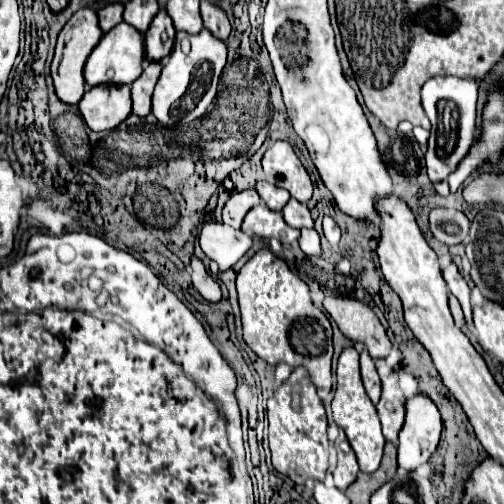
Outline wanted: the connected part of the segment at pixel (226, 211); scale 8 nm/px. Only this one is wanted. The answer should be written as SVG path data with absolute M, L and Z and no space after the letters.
M248 188L248 190L242 190L238 194L232 194L230 200L226 202L226 206L222 208L222 218L224 218L224 224L232 226L232 228L240 228L244 216L248 214L250 208L254 208L256 204L260 204L258 200L258 192L254 188Z

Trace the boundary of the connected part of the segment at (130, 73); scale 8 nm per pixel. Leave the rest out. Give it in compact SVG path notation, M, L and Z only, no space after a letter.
M120 22L102 36L98 46L88 56L84 66L84 82L86 86L98 86L98 84L130 86L142 74L142 64L144 64L144 36L130 24Z

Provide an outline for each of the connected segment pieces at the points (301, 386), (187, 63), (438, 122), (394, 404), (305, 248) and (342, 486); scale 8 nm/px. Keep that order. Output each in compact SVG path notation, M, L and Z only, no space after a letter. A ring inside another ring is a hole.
M306 368L292 370L290 378L268 398L268 438L272 466L286 474L292 482L304 484L306 480L324 480L328 470L327 416L308 378Z
M202 30L196 36L178 32L174 50L168 56L168 60L162 64L162 74L152 94L152 114L158 120L158 124L170 130L178 130L192 124L194 120L200 120L206 114L212 100L216 98L218 78L224 64L226 64L226 42L214 38L208 30ZM184 38L190 40L192 46L188 54L180 50L180 42Z
M434 76L424 84L422 100L426 116L432 122L428 150L426 150L426 168L432 182L442 182L450 176L450 172L454 172L454 168L458 168L458 164L474 144L478 86L470 78Z
M376 360L376 370L382 380L382 398L376 404L382 434L388 442L398 442L398 432L404 424L404 392L398 386L398 374L386 366L384 360Z
M302 228L302 236L300 236L300 248L306 256L312 256L312 254L318 254L320 252L320 236L316 230L308 230L308 228Z
M342 434L336 440L336 450L338 450L338 466L334 470L334 482L338 490L346 490L348 484L356 480L360 468L358 468L354 450L350 448L348 440Z

